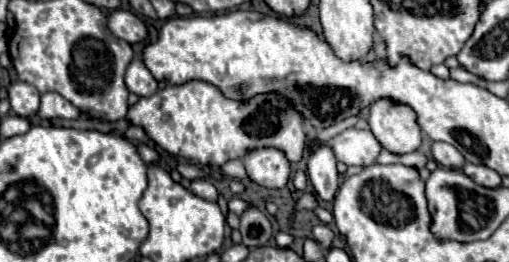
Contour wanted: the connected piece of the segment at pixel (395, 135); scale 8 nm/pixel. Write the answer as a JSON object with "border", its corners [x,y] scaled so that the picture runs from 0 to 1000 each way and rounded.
{"border":[[[741,382],[737,397],[729,397],[725,481],[737,527],[749,542],[749,557],[764,580],[776,588],[815,580],[827,550],[827,489],[815,458],[815,420],[800,412],[800,397],[776,397],[776,382]]]}

